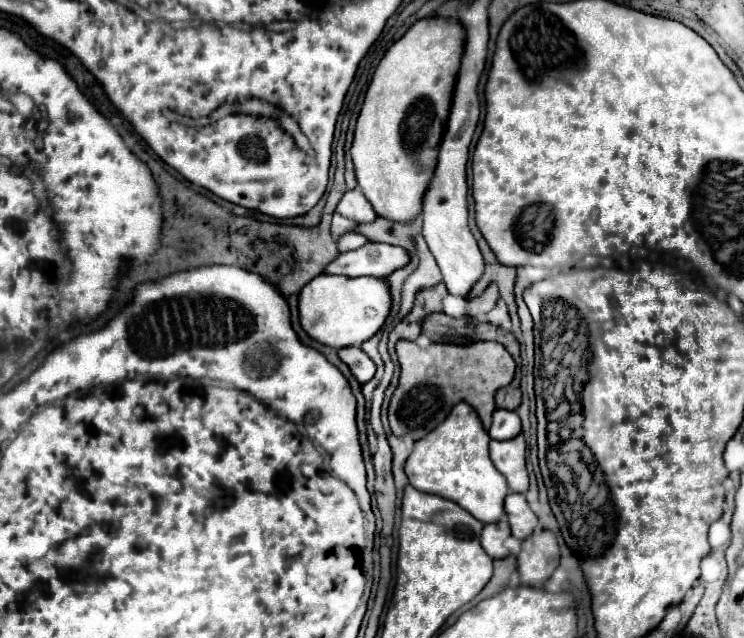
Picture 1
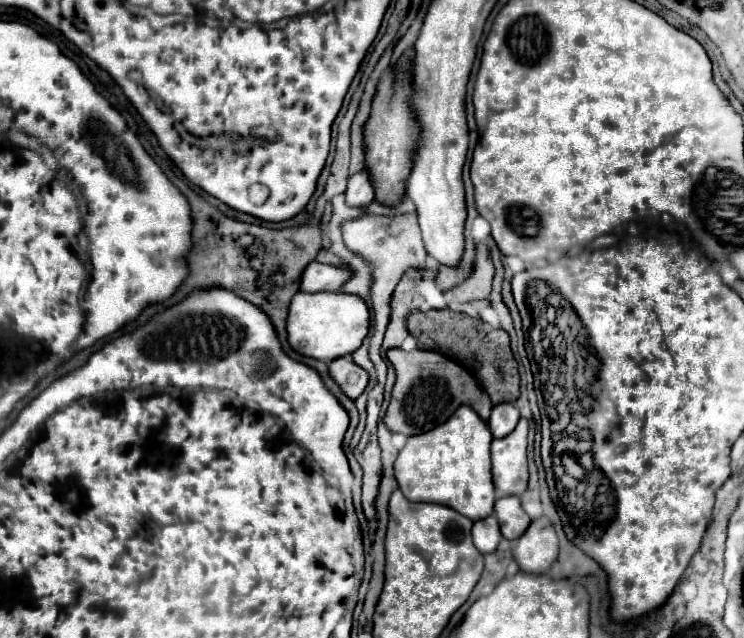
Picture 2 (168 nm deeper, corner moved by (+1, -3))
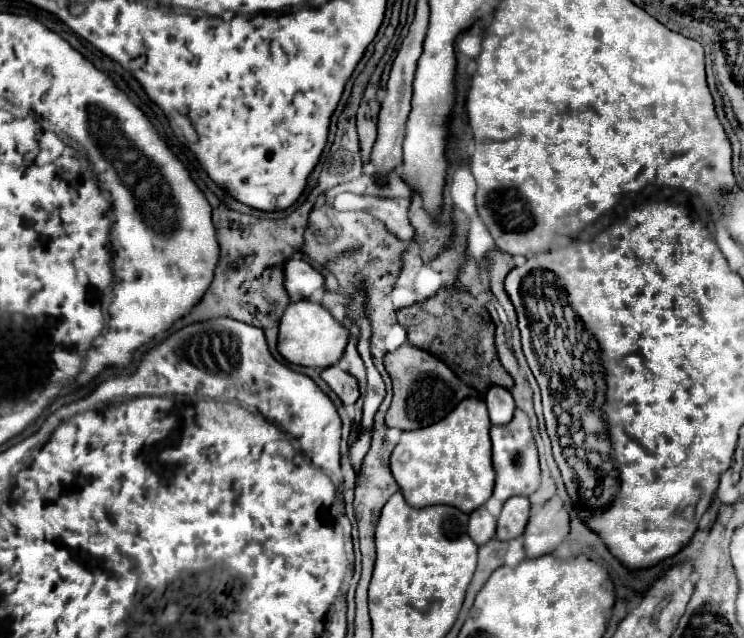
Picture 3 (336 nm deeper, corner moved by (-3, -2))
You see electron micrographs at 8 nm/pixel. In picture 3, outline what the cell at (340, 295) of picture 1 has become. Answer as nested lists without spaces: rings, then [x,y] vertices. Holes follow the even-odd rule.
[[[299,300],[299,302],[291,302],[283,312],[283,320],[279,322],[277,350],[289,364],[323,370],[327,366],[337,364],[337,360],[345,350],[347,338],[349,338],[347,328],[339,326],[319,302]]]

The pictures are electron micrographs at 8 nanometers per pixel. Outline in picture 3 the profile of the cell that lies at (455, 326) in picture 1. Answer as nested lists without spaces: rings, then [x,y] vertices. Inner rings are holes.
[[[449,290],[427,298],[421,304],[401,308],[397,312],[397,322],[407,330],[409,342],[417,348],[431,352],[435,358],[443,360],[457,378],[467,386],[485,392],[489,386],[497,384],[507,390],[513,388],[513,378],[501,366],[495,350],[495,324],[489,314],[463,314],[457,304],[449,304]]]

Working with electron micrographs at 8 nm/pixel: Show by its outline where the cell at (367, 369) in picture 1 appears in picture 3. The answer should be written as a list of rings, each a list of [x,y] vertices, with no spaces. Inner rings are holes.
[[[337,366],[325,368],[325,370],[321,372],[321,378],[329,384],[329,388],[341,398],[341,402],[343,402],[345,406],[353,406],[355,400],[359,398],[357,380],[355,380],[351,374],[339,370]]]

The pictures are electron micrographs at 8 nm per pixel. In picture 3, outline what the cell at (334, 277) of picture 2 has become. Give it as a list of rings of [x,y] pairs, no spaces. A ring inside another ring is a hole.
[[[291,256],[285,260],[285,288],[287,294],[293,296],[315,296],[315,292],[323,290],[323,276],[319,276],[319,272],[307,264],[307,260],[299,258],[299,256]]]

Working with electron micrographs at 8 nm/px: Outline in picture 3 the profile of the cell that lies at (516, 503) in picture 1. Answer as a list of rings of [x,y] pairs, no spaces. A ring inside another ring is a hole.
[[[513,496],[503,504],[503,510],[497,518],[497,538],[499,540],[513,540],[525,532],[529,520],[529,498]]]

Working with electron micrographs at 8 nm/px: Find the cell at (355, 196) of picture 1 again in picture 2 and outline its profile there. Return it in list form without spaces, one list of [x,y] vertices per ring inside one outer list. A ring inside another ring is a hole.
[[[365,169],[349,179],[345,201],[349,207],[361,207],[361,209],[365,209],[373,201],[373,187]]]

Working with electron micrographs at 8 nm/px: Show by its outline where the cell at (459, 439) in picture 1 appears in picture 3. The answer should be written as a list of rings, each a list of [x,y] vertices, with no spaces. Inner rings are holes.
[[[469,396],[461,400],[451,414],[431,428],[403,432],[395,446],[389,466],[401,494],[413,508],[449,504],[465,514],[485,504],[493,494],[493,464],[491,464],[491,420],[483,400]]]

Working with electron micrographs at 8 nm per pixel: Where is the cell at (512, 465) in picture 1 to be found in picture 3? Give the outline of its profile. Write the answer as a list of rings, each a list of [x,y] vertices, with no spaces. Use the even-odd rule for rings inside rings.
[[[515,410],[515,416],[511,424],[503,426],[491,426],[491,442],[493,442],[493,468],[495,468],[495,490],[487,504],[487,510],[497,516],[501,512],[501,506],[511,496],[531,496],[541,482],[541,468],[539,468],[539,456],[537,446],[531,434],[529,416],[523,410]]]

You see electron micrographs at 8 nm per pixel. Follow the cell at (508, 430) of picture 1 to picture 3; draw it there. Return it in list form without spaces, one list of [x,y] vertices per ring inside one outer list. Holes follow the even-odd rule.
[[[491,386],[485,392],[485,402],[487,402],[487,410],[489,410],[489,418],[493,424],[507,424],[513,416],[515,410],[515,402],[509,390],[501,388],[501,386]]]

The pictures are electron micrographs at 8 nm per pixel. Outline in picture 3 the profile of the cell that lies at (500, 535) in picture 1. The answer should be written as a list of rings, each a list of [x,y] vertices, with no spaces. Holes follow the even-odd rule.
[[[485,506],[473,510],[471,516],[469,516],[467,532],[469,532],[471,540],[479,546],[489,542],[495,536],[495,516],[491,516]]]

